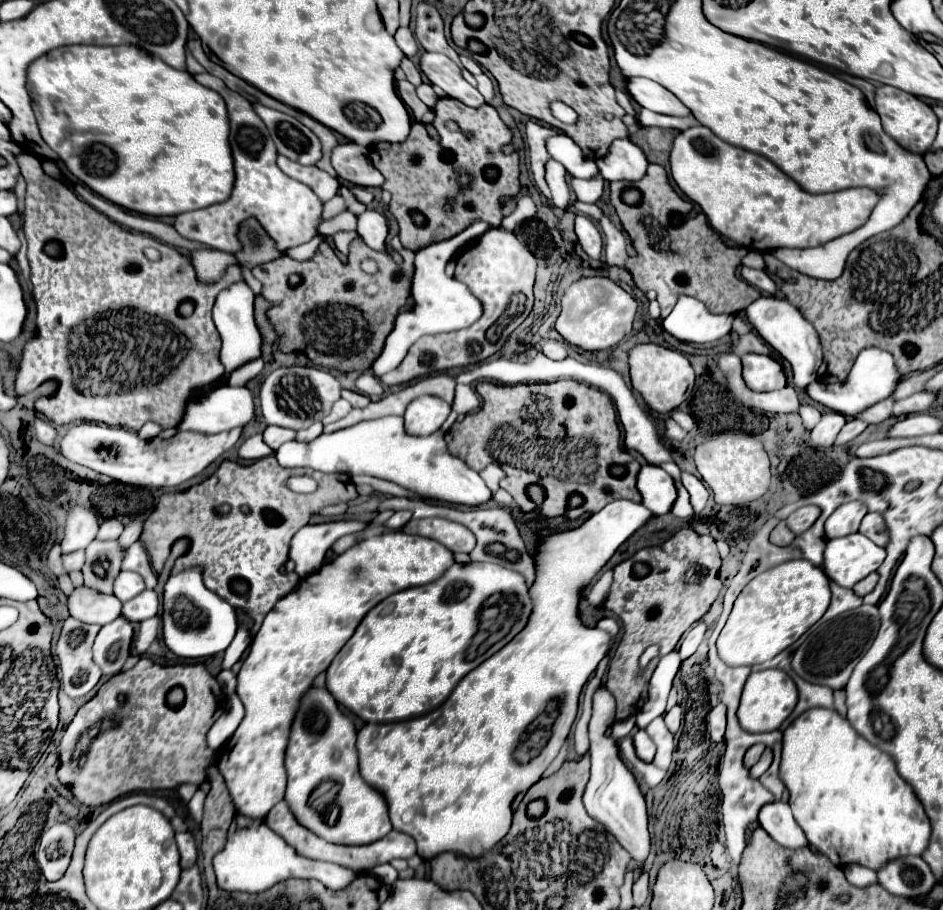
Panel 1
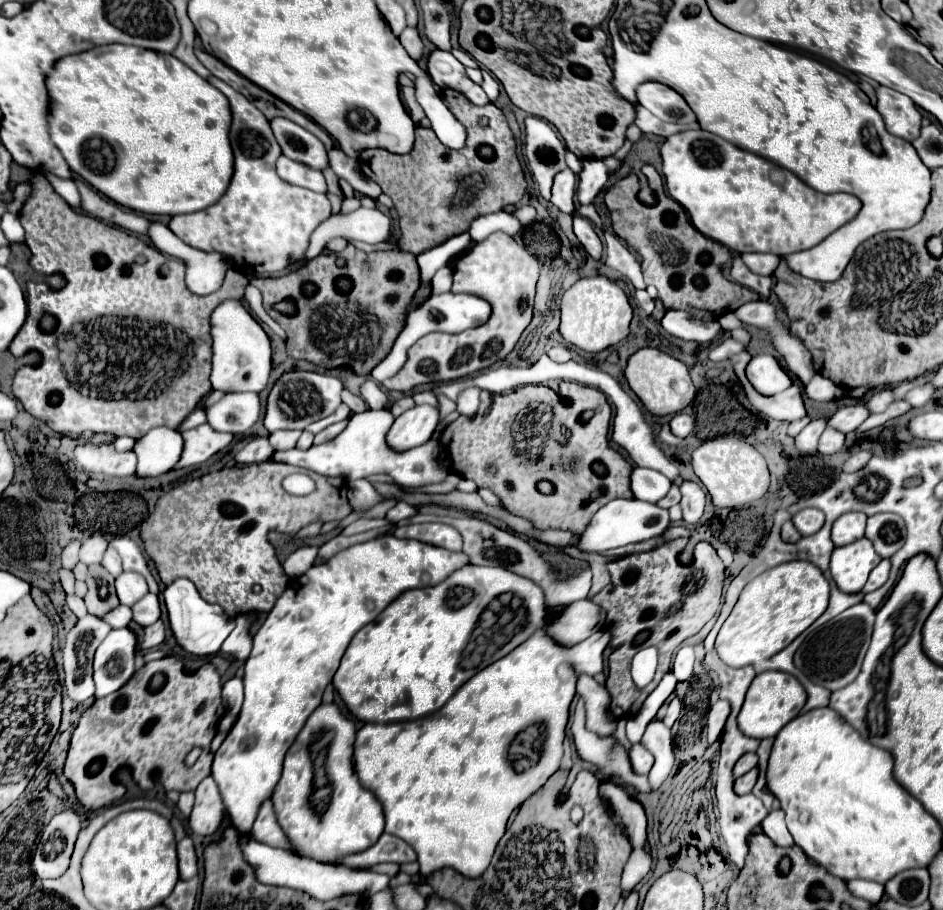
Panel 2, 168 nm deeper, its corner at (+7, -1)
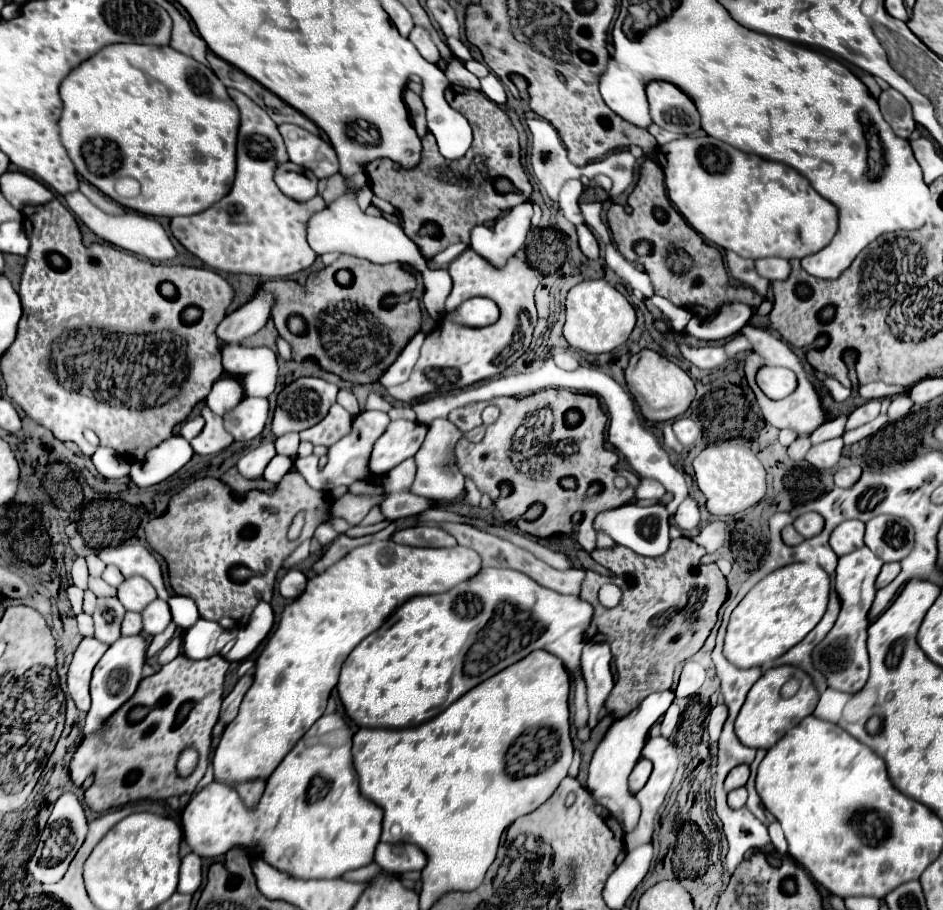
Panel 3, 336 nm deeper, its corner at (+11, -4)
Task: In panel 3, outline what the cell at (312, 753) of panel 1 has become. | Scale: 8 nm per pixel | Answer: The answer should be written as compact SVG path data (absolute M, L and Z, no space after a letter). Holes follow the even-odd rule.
M337 713L319 717L301 741L285 755L281 765L267 779L265 793L255 809L247 809L241 797L221 783L209 783L197 791L181 813L185 841L199 857L217 857L233 845L241 845L249 853L257 853L269 865L301 879L333 879L345 871L359 869L373 861L375 845L381 835L383 811L359 793L357 775L351 759L353 731Z

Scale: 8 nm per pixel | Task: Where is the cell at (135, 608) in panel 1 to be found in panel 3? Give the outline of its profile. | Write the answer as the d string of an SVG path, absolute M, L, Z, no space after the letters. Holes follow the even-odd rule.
M155 599L153 603L149 603L141 611L141 617L143 617L143 631L147 635L157 635L171 623L169 605L163 599Z

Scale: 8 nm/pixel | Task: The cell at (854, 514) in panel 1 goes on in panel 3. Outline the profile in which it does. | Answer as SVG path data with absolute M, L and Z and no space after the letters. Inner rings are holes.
M857 519L843 521L841 525L837 525L833 529L829 543L837 555L845 555L845 553L859 549L863 545L863 531L865 531L865 527L861 521L857 521Z

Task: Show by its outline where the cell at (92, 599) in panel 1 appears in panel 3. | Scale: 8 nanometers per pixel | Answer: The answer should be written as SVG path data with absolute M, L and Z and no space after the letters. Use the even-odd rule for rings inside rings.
M127 611L123 617L123 623L121 623L121 635L139 635L141 629L143 629L141 615Z

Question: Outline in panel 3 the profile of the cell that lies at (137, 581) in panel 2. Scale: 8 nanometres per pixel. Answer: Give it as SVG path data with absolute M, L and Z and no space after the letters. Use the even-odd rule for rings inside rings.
M129 577L117 587L117 597L127 611L143 611L155 597L155 589L143 577Z

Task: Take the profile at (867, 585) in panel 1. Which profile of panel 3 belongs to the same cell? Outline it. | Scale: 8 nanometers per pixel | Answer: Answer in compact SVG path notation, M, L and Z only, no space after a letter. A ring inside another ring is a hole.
M885 563L885 565L883 565L883 569L881 569L881 573L879 573L879 577L877 577L875 587L877 587L877 589L881 589L881 587L889 585L889 583L897 577L897 573L899 573L899 571L901 571L899 563Z

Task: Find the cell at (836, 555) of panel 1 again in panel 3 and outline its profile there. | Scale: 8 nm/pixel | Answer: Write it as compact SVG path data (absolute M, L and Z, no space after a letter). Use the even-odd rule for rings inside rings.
M861 547L839 557L837 575L835 575L835 591L841 600L841 611L833 629L813 649L813 655L811 655L813 667L823 673L831 689L855 693L865 685L869 677L869 659L867 659L867 649L865 649L867 629L870 625L868 613L875 597L873 583L881 571L881 565L883 561L869 547Z

